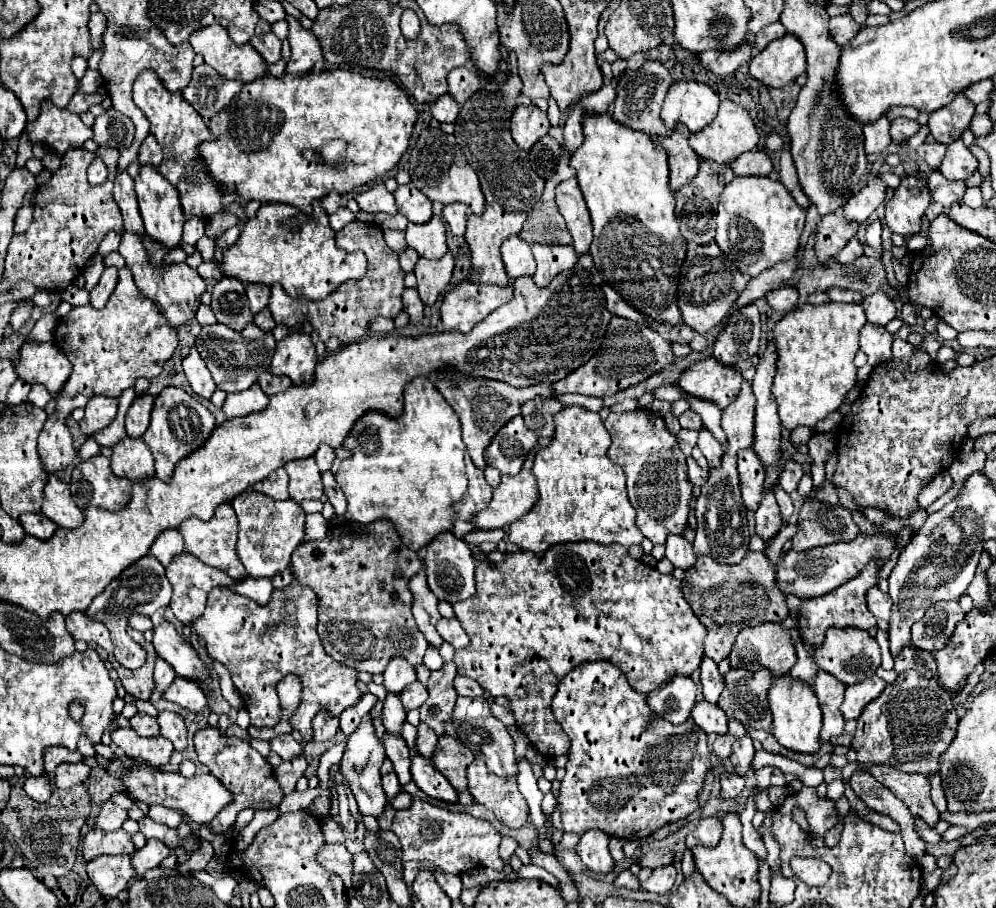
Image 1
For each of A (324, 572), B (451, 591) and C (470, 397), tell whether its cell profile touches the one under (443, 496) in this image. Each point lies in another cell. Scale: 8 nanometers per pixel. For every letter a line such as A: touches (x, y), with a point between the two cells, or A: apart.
A: touches (394, 528)
B: touches (436, 536)
C: touches (459, 423)

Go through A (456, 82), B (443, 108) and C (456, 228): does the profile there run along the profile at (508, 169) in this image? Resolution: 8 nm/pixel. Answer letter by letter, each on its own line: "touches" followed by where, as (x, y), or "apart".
A: touches (472, 96)
B: touches (457, 114)
C: touches (466, 224)

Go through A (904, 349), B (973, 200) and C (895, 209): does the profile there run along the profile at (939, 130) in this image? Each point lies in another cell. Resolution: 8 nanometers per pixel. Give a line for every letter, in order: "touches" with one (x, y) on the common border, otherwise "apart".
A: apart
B: apart
C: apart

